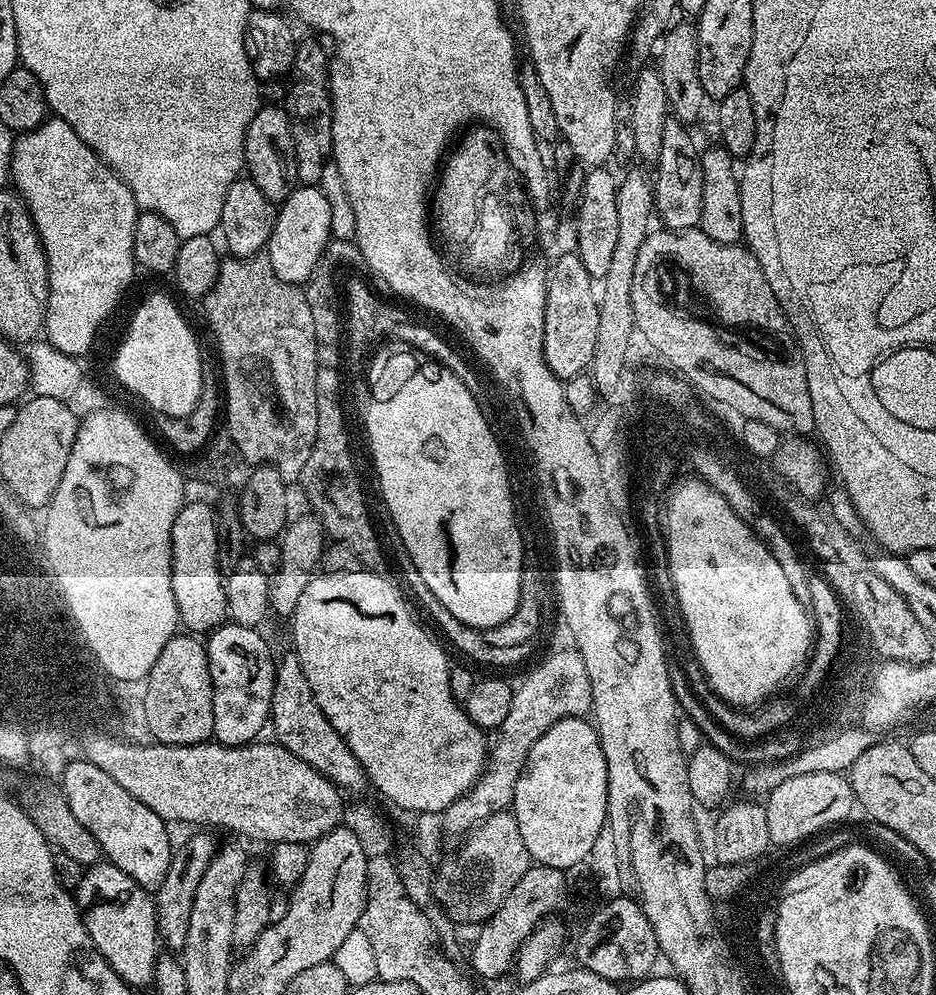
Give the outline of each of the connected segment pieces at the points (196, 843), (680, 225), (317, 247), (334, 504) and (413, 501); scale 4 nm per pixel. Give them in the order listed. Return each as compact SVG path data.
M206 830L194 835L181 849L173 853L170 869L166 878L154 892L156 902L156 929L161 941L166 942L171 951L183 951L186 942L186 933L189 929L190 910L193 909L194 895L197 894L199 882L206 872L206 867L213 860L218 851L213 833Z
M670 118L662 134L662 150L654 165L655 215L665 229L673 232L692 230L700 223L702 214L702 166L701 149L696 148L687 127L679 120Z
M297 186L279 205L266 255L274 274L278 274L282 282L304 286L311 279L331 240L330 206L326 203L326 194L322 194L319 186Z
M320 366L316 369L316 397L318 398L318 434L314 438L314 450L310 450L310 458L306 458L306 466L302 466L299 487L304 487L304 496L308 499L311 511L320 519L320 525L333 541L345 544L360 559L361 569L383 573L386 564L376 552L376 540L372 540L372 532L368 532L368 520L364 520L364 508L360 508L360 492L356 492L356 480L352 480L352 464L348 464L348 448L344 448L344 428L340 428L340 419L344 417L342 400L336 397L340 388L340 380L336 377L335 367Z
M395 350L384 360L384 365L380 368L380 373L376 376L376 381L373 382L372 388L370 384L370 395L366 400L366 407L362 412L362 424L366 429L366 444L372 447L370 450L370 460L374 465L374 475L379 481L381 494L384 496L385 506L388 508L390 518L393 520L393 524L396 527L398 534L401 536L401 542L405 544L405 549L408 551L409 558L411 558L413 565L417 568L418 573L422 576L422 581L426 582L426 585L430 586L430 594L434 594L435 598L438 598L438 602L442 604L453 615L454 618L460 623L464 623L466 627L470 627L475 630L483 630L485 628L493 628L498 626L502 622L506 622L510 618L510 614L514 614L514 605L516 604L516 598L514 598L514 568L516 568L516 562L508 560L506 558L506 548L508 548L508 540L506 540L506 530L508 530L508 492L500 492L500 468L492 468L492 436L490 438L484 438L484 420L476 420L476 412L468 412L468 396L460 396L460 387L454 386L454 381L451 378L446 378L446 373L439 372L436 369L436 364L427 364L425 360L420 360L420 356L411 356L407 350Z

